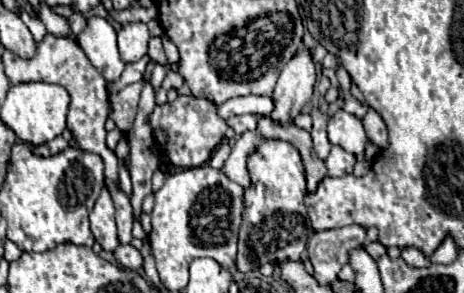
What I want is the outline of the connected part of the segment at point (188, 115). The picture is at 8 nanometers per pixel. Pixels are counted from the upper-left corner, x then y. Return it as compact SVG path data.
M178 95L172 103L166 101L164 105L156 105L148 115L148 125L152 127L152 131L162 129L168 135L164 153L172 165L184 169L204 165L212 157L214 149L224 141L224 133L228 129L226 121L218 115L216 103L194 95Z

